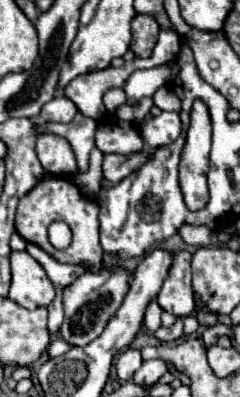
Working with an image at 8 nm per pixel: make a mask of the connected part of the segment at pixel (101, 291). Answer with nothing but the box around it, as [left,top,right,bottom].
[61,268,129,346]

